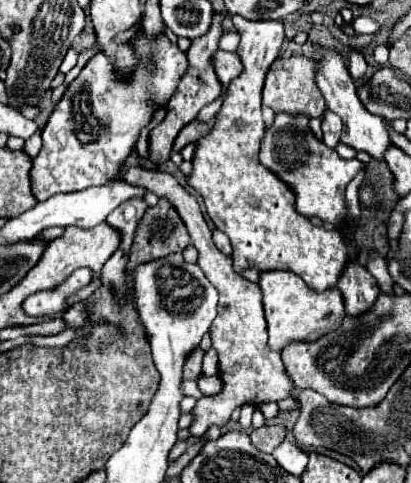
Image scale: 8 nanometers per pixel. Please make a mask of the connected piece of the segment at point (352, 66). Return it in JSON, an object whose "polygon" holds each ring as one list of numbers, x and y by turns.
{"polygon":[[348,51,348,69,350,69,350,75,354,79,362,79,366,73,364,55,360,55,358,51]]}

